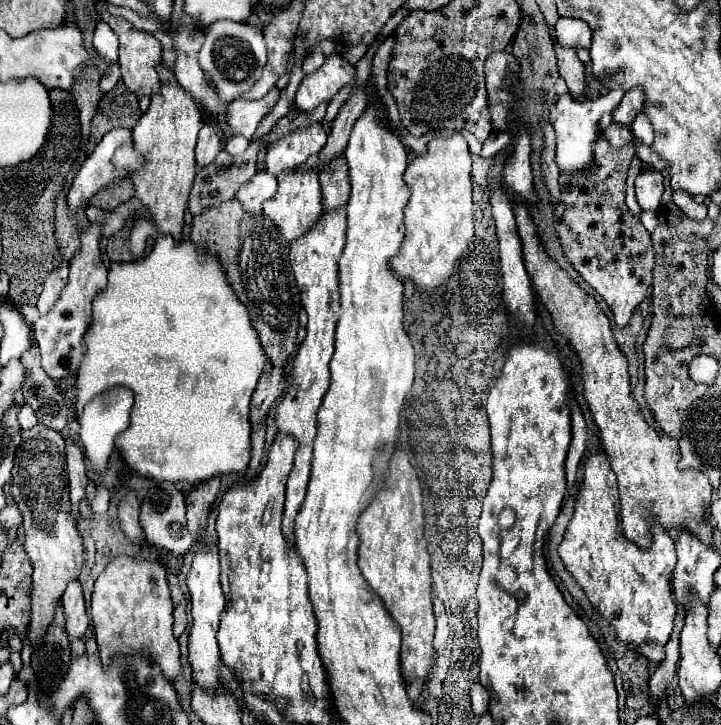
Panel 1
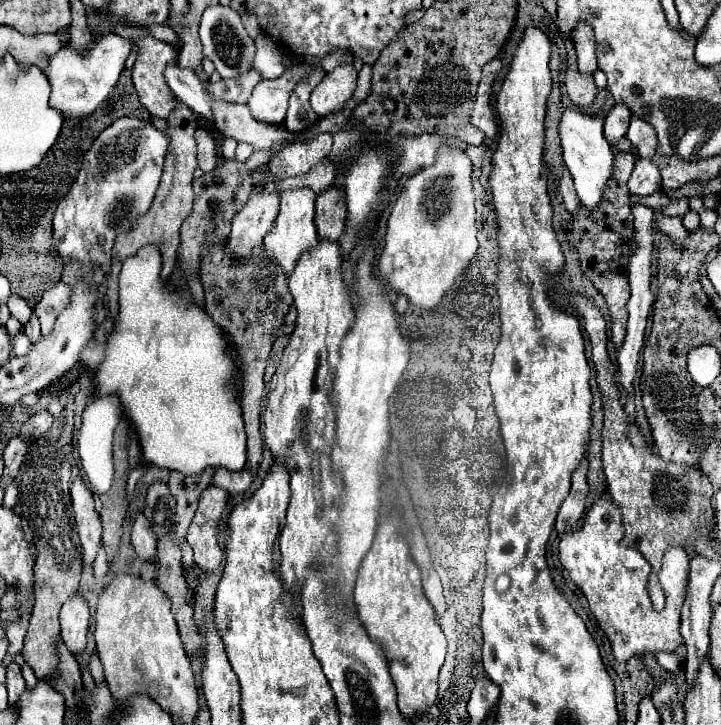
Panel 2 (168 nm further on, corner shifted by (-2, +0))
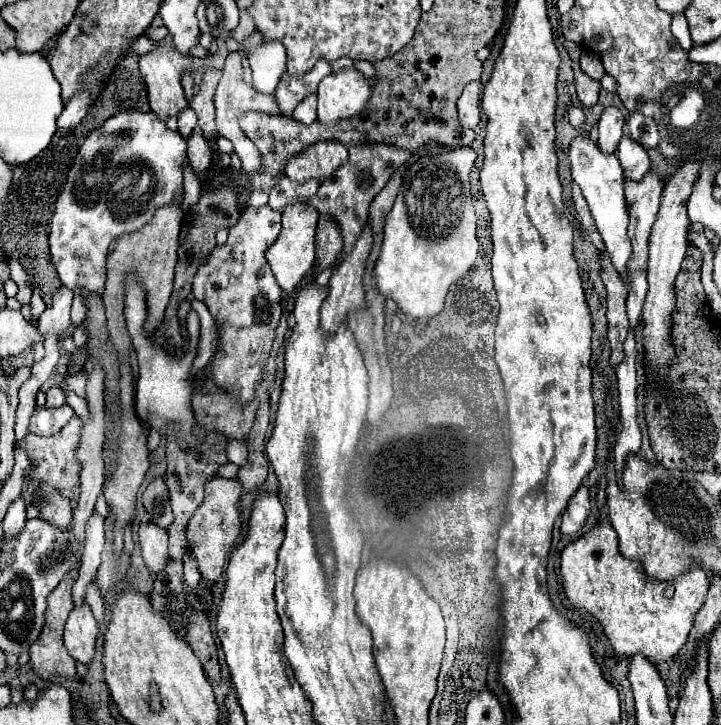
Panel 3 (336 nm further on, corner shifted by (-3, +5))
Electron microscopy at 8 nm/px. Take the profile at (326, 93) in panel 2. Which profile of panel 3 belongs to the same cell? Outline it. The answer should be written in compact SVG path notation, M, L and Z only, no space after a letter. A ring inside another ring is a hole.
M343 69L319 83L317 111L321 123L335 123L357 115L371 95L371 87L357 69Z

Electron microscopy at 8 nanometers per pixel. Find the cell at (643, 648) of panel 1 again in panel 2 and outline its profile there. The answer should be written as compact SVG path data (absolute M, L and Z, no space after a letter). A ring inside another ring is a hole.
M660 652L660 654L656 654L656 660L658 660L658 664L660 664L662 668L666 668L668 672L678 672L678 668L680 668L680 664L682 664L680 656L676 656L676 654L672 654L672 652Z

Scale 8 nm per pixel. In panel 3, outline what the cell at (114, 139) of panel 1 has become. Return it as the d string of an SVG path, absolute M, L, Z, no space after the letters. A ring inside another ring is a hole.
M119 113L107 119L99 129L89 133L85 143L81 145L75 165L69 171L67 183L55 203L55 215L51 221L49 233L49 249L51 261L59 273L59 279L65 287L75 293L71 307L71 321L79 325L85 319L83 299L89 293L103 293L105 285L105 259L109 243L125 233L133 233L145 223L151 221L157 207L163 203L175 201L183 193L183 161L185 161L187 141L177 133L167 129L165 121L157 119L153 113ZM101 171L101 181L97 185L89 185L85 181L87 173Z

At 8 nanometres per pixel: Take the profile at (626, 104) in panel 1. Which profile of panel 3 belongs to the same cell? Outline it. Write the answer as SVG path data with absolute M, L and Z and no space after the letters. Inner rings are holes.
M613 105L605 107L599 119L599 139L597 139L597 145L603 153L615 153L617 143L623 135L623 127L625 127L623 113Z

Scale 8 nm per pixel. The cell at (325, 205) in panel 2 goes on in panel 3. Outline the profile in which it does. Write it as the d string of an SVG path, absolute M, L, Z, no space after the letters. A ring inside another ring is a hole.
M327 215L319 217L317 231L315 231L315 247L317 247L317 265L321 269L331 267L343 249L341 229Z

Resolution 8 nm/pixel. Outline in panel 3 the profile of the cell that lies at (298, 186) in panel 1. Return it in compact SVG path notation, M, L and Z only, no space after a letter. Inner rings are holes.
M289 203L283 211L283 229L279 233L279 239L269 247L265 253L267 263L271 265L271 271L279 283L279 287L287 293L293 293L303 279L309 275L313 263L315 263L315 225L317 225L319 213L313 211L307 203Z

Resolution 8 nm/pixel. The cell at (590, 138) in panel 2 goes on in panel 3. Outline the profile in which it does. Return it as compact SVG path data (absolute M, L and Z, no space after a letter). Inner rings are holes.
M581 133L579 137L575 137L571 141L569 161L571 161L573 181L583 191L583 197L585 197L585 201L589 205L589 211L591 211L591 217L595 219L595 225L597 225L597 229L603 237L603 243L607 247L605 251L611 257L615 269L625 279L625 265L627 265L627 259L631 257L631 243L629 243L629 237L627 237L629 217L627 217L627 203L625 203L625 197L623 197L625 177L623 177L621 163L615 155L601 153L599 147L591 141L589 133Z

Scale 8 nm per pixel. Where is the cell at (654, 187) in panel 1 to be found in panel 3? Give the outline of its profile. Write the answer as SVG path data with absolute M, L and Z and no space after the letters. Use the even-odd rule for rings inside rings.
M627 135L621 137L621 143L617 147L617 159L621 161L625 177L633 179L633 181L641 181L651 169L647 151L641 145L637 145L635 141L631 141Z

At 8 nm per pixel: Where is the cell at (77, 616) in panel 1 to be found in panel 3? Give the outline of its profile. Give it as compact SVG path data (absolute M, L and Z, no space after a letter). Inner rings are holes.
M83 603L81 607L73 607L65 625L65 647L69 655L77 663L89 663L95 653L95 639L97 639L97 621L91 613L91 607Z

